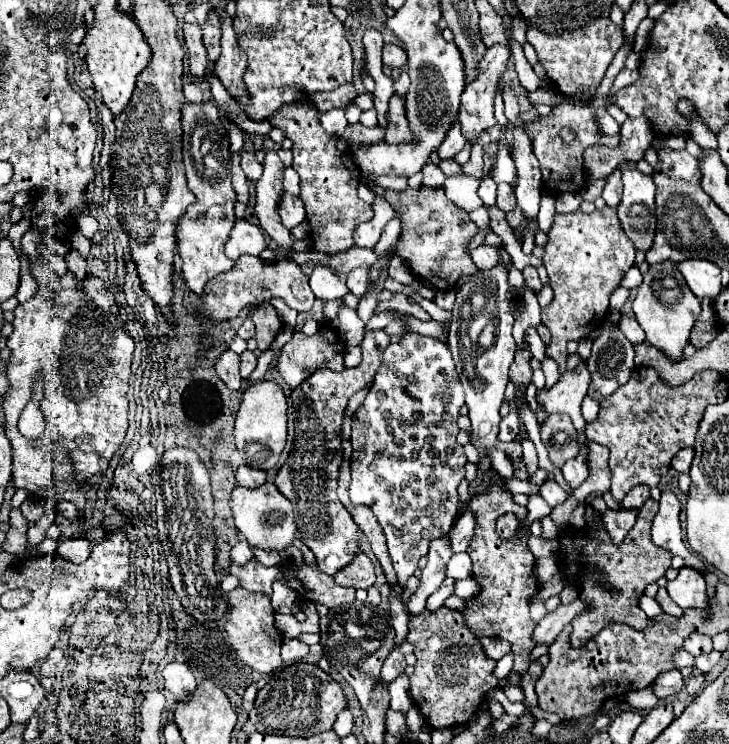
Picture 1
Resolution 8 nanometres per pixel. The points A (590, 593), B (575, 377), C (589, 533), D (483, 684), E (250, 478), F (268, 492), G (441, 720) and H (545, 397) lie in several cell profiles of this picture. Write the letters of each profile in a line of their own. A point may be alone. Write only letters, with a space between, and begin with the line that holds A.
A C
B H
D G
E
F

